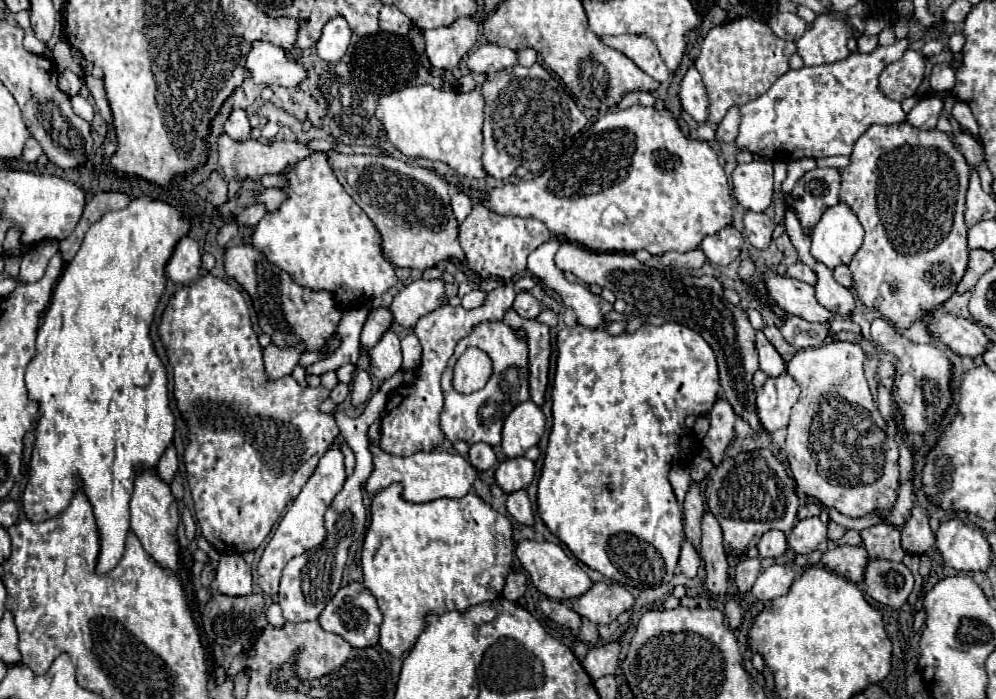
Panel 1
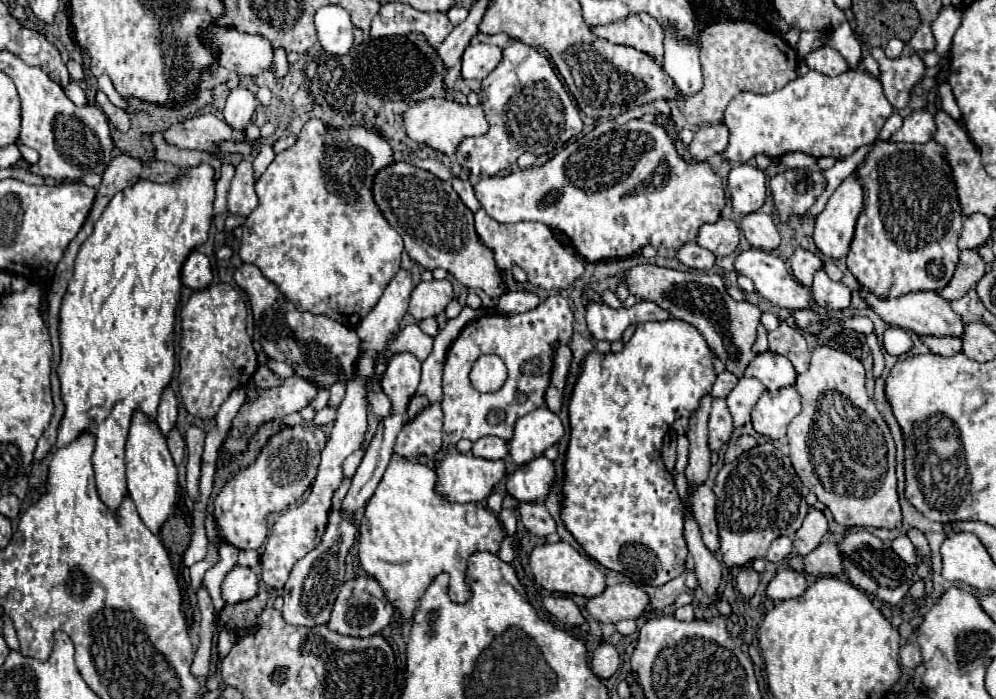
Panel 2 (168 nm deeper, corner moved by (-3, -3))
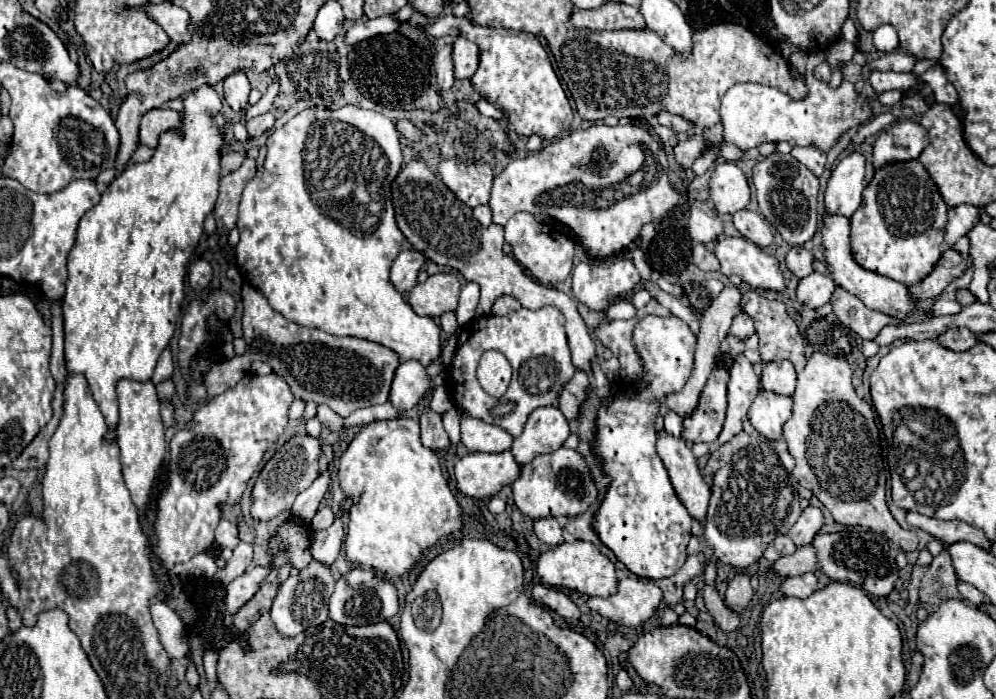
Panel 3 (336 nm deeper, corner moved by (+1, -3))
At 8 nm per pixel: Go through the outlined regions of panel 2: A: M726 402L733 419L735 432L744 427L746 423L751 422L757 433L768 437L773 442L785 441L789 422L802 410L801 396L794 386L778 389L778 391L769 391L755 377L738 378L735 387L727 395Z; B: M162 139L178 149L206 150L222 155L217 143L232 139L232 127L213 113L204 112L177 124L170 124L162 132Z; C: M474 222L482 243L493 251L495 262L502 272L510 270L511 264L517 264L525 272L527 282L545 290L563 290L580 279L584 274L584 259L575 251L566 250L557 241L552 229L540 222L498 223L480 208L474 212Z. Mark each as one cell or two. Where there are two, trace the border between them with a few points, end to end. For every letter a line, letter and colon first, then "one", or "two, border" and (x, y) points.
A: two, border (766, 390), (756, 400), (750, 410), (751, 421)
B: one
C: one

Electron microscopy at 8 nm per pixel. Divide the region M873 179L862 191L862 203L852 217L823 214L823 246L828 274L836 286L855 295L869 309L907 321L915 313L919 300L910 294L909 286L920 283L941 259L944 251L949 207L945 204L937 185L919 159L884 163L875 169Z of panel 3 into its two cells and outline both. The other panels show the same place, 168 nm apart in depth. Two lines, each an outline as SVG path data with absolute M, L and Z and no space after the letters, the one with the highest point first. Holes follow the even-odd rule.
M919 159L884 163L875 169L873 179L862 191L862 203L850 217L850 246L857 265L907 286L920 283L941 259L944 251L949 207L945 204L937 185Z
M823 214L823 246L825 247L826 266L828 274L836 286L842 287L851 295L855 295L869 309L880 311L883 315L893 316L899 321L907 321L907 315L915 313L915 305L919 300L914 299L910 294L909 286L893 281L873 271L867 271L855 263L850 246L850 218L840 217L840 215Z

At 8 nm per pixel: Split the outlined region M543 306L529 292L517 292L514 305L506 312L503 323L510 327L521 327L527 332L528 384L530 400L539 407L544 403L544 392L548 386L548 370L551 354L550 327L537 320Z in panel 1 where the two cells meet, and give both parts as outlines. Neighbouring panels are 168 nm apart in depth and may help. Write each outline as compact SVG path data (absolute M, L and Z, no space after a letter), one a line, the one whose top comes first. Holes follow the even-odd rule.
M524 291L517 292L512 309L518 313L518 316L521 316L525 320L535 320L543 312L544 308L530 291Z
M514 309L506 312L504 324L510 327L521 327L527 332L528 345L528 384L530 400L539 407L544 403L544 392L548 386L548 370L551 354L550 327L539 320L525 320Z

